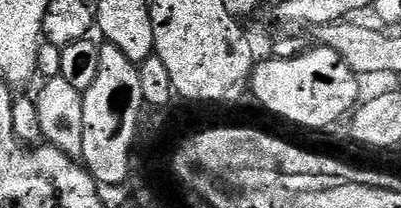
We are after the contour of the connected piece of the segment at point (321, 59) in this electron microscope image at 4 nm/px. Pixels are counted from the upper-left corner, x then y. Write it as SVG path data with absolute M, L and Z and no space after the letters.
M314 45L288 60L269 57L263 63L262 60L255 62L248 87L264 110L298 127L330 127L355 110L359 102L358 82L359 76L345 64L340 53Z

